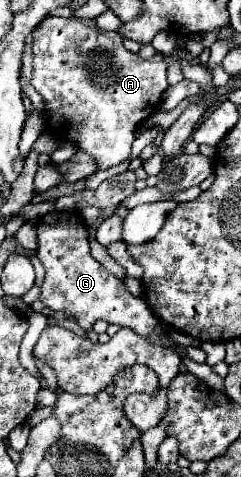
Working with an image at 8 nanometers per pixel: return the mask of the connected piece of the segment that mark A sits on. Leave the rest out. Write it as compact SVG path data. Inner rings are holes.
M46 17L34 31L32 53L32 87L44 97L50 129L56 127L57 129L52 129L54 133L64 133L68 139L78 143L80 151L94 155L100 169L108 169L128 161L136 127L140 125L140 121L158 111L162 91L166 89L166 63L162 61L162 55L156 53L156 57L144 61L140 59L140 55L124 49L122 37L118 33L98 29L94 19L76 17Z

